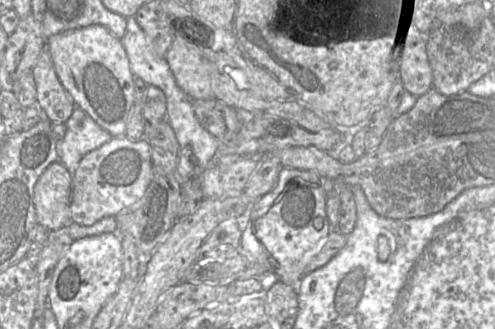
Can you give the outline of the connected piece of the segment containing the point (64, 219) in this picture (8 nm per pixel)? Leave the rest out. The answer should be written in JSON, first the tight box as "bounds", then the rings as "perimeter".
{"bounds":[33,162,72,231],"perimeter":[[[53,162],[34,186],[33,203],[38,225],[54,231],[71,222],[71,191],[72,175],[62,163]]]}

